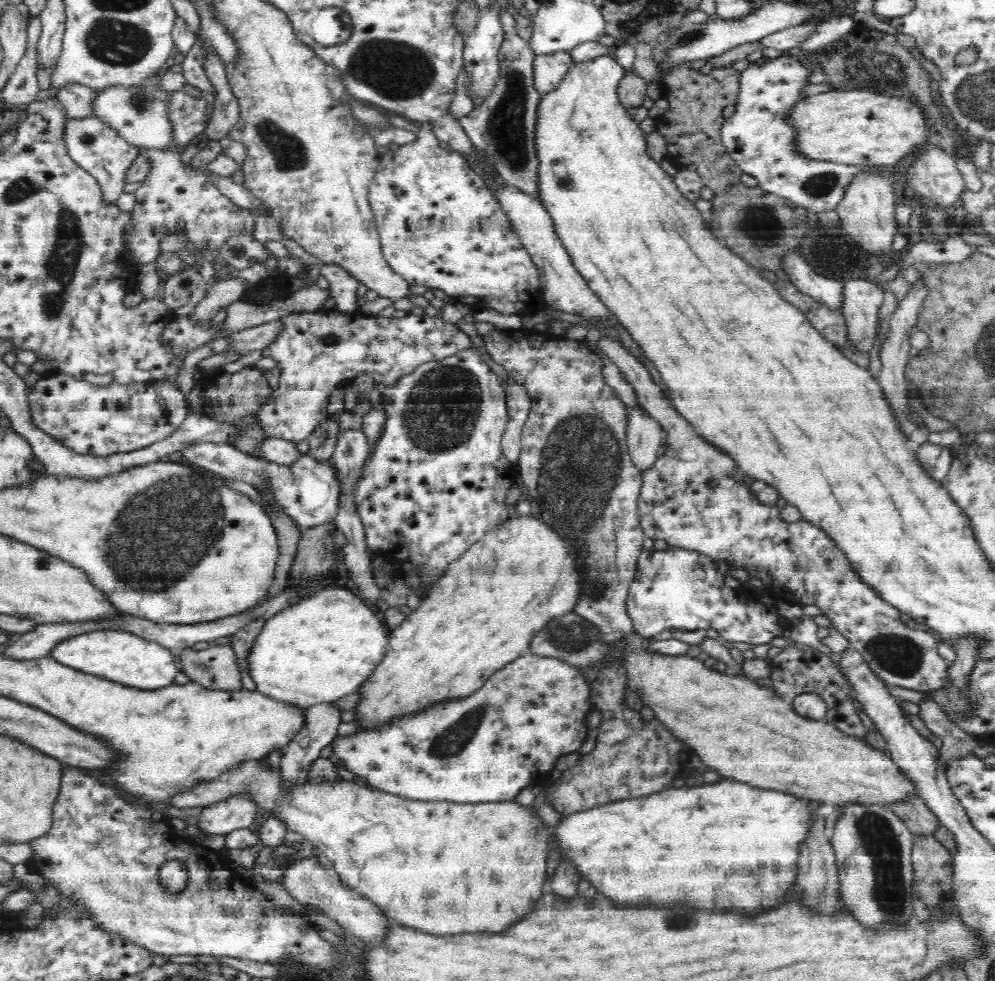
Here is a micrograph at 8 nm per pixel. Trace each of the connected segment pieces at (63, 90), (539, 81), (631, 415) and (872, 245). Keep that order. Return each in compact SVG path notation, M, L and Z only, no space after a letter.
M71 83L60 86L56 93L56 99L64 104L64 111L68 118L80 120L80 118L90 118L94 114L92 102L96 100L96 91L83 84Z
M569 51L536 56L533 66L534 86L541 96L556 90L574 63Z
M641 407L627 410L627 445L632 462L641 471L652 468L658 456L656 450L663 444L664 434L660 423L656 419L650 418L650 415Z
M864 172L848 184L843 200L834 208L838 213L842 228L858 242L862 250L878 257L892 253L892 242L898 232L896 226L894 191L888 176L879 176L877 172Z

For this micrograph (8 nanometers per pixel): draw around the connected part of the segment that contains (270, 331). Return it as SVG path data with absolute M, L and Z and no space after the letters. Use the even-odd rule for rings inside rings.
M272 320L266 324L260 324L252 328L246 328L232 334L228 342L228 350L239 353L240 356L248 354L254 350L263 350L283 332L285 324L279 320Z

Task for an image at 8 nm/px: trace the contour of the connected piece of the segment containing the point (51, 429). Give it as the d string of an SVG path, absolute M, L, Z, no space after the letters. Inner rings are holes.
M57 372L56 376L39 379L32 386L28 400L31 422L36 428L75 454L89 456L112 456L139 451L174 434L190 413L189 396L180 392L172 379L153 383L96 385L70 373Z

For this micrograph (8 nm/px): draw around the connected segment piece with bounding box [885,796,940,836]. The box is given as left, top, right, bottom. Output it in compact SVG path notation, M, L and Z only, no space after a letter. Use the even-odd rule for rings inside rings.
M909 797L900 804L886 805L887 809L896 813L906 823L913 835L932 836L940 826L938 817L932 814L923 801L918 797Z

